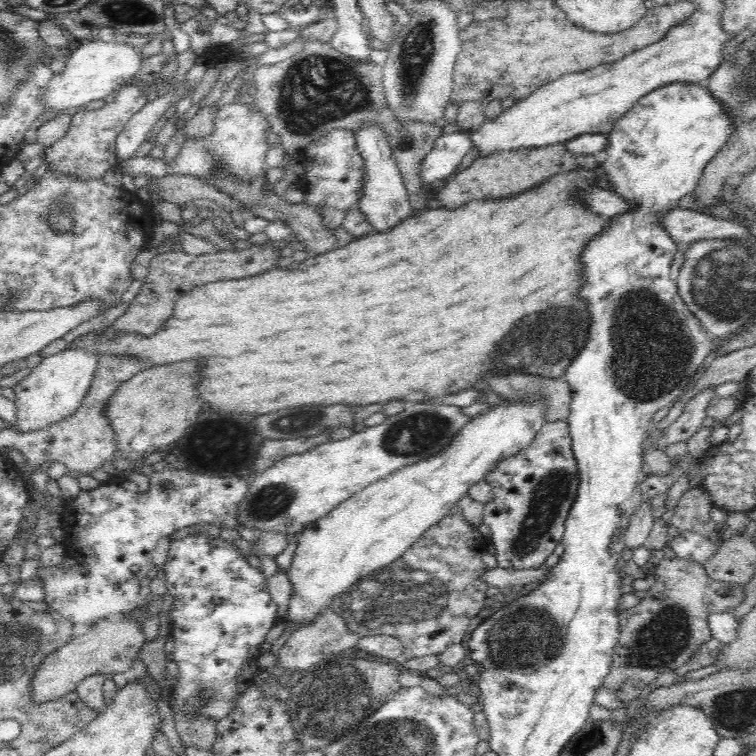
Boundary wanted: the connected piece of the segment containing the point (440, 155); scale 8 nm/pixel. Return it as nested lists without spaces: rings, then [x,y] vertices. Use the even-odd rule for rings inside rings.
[[[455,129],[452,134],[444,133],[436,139],[434,149],[424,158],[421,165],[420,177],[422,183],[427,187],[433,187],[444,179],[448,178],[450,174],[454,174],[458,170],[463,158],[472,149],[471,134],[466,131]]]

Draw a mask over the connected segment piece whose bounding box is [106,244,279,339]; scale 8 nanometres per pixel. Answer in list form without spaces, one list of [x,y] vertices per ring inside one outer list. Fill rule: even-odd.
[[[267,244],[254,245],[249,249],[236,248],[235,251],[226,250],[200,255],[188,254],[185,250],[170,250],[157,254],[151,260],[148,276],[144,279],[144,284],[141,286],[139,293],[130,302],[126,312],[106,329],[106,333],[108,333],[110,339],[121,332],[154,334],[156,330],[160,330],[164,326],[164,320],[170,318],[176,300],[189,293],[192,288],[208,284],[209,282],[262,274],[262,272],[274,268],[278,258],[279,254],[274,254],[274,250]]]

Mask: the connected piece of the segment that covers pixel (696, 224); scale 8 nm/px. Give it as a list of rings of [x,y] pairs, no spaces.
[[[682,207],[668,210],[660,216],[663,226],[676,243],[691,243],[710,239],[754,238],[745,226],[724,218]]]

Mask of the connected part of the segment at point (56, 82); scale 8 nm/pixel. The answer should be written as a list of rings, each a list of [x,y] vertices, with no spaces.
[[[88,40],[69,53],[65,68],[60,74],[53,74],[42,94],[42,103],[48,110],[61,112],[84,106],[98,106],[113,98],[117,90],[126,83],[136,82],[134,76],[140,72],[141,50],[133,43]]]

